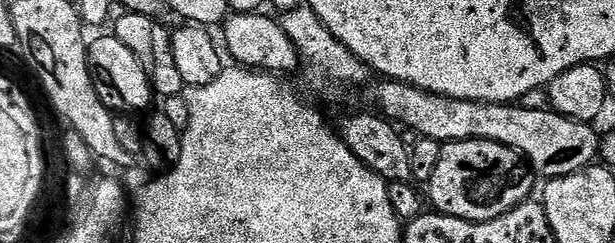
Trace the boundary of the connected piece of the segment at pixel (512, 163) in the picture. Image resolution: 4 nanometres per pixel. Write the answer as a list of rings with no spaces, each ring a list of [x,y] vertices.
[[[488,140],[444,144],[437,170],[429,185],[429,204],[434,211],[462,220],[492,220],[513,210],[532,195],[536,173],[509,146]]]

